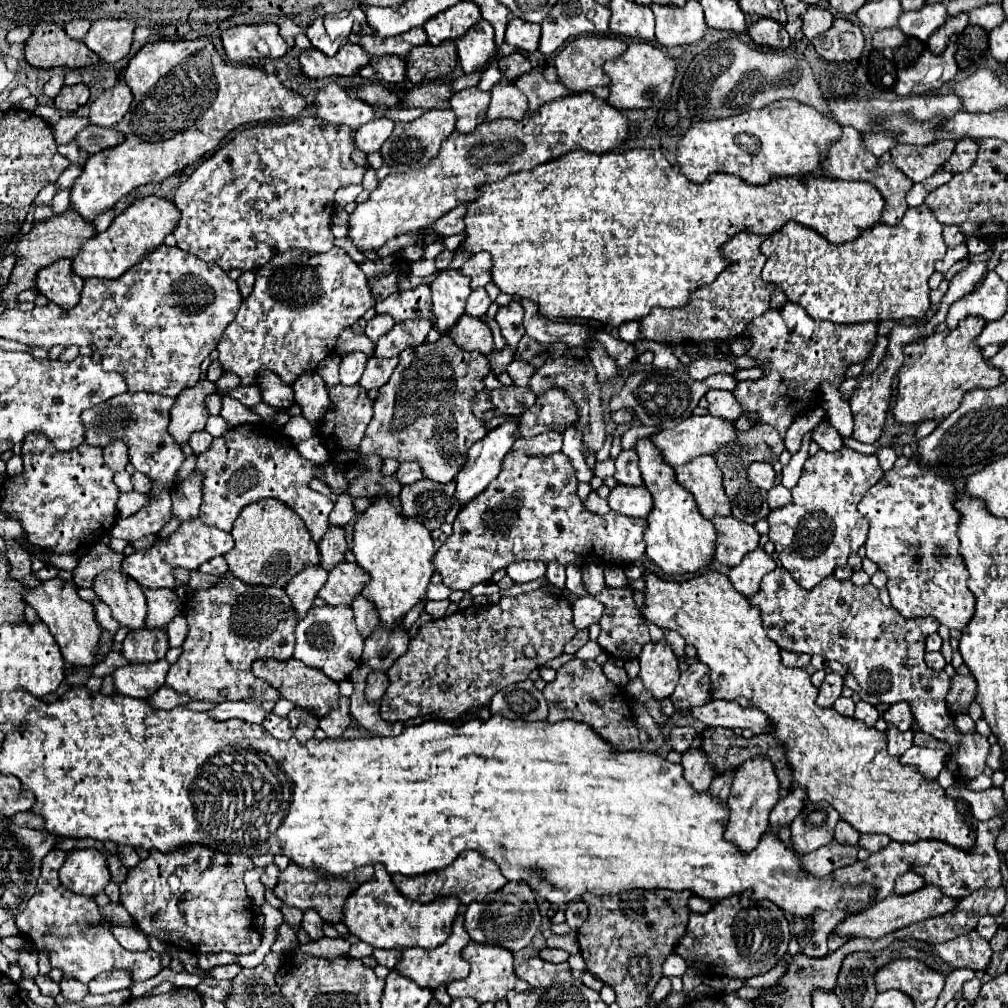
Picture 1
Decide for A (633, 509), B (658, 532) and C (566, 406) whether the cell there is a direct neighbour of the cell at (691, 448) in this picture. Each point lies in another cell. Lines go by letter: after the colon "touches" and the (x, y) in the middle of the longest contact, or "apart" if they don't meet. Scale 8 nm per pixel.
A: apart
B: touches (661, 453)
C: apart

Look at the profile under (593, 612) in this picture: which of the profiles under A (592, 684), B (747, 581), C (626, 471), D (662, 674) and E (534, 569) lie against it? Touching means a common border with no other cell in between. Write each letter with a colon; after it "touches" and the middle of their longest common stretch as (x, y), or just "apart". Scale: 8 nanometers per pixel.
A: apart
B: apart
C: apart
D: apart
E: apart

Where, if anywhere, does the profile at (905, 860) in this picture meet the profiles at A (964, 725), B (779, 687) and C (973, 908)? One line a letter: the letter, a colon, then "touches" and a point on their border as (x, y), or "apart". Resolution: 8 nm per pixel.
A: apart
B: touches (944, 841)
C: touches (978, 889)

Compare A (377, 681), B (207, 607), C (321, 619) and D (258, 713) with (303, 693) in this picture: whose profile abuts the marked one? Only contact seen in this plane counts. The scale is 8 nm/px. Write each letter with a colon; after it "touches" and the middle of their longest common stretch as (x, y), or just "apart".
A: apart
B: touches (266, 679)
C: touches (316, 668)
D: apart

